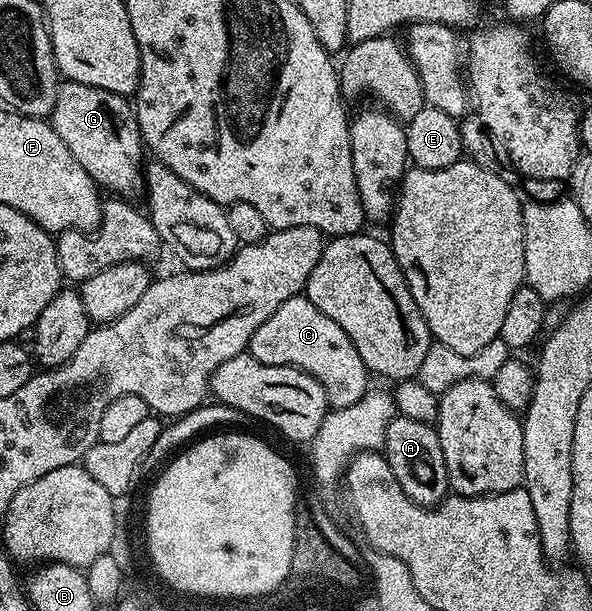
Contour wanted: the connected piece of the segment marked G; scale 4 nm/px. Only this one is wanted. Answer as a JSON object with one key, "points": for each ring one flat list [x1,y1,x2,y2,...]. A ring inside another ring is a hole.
{"points":[[66,80,58,87,58,99,48,121,56,132,56,136,60,136,60,140,64,140,64,144,68,144,68,152,72,152,72,156,76,156,80,168,84,168,84,172,88,172,88,176,94,181,95,186,103,191,110,190,106,192,120,198,138,200,146,193,144,162,138,159,141,154,144,154,144,146,140,141,135,111,132,109,131,103,129,106,126,102,129,101,123,95]]}

